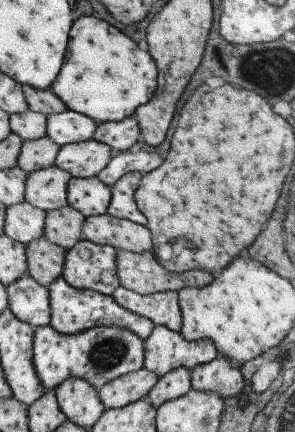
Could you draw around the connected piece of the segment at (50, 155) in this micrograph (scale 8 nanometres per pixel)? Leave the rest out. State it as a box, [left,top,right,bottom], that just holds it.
[18,136,60,172]

